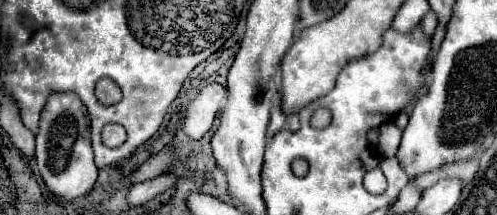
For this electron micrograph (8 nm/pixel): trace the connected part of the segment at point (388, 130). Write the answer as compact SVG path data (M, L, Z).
M393 121L383 123L379 129L379 152L384 157L394 157L399 148L399 144L402 138L402 131L399 130Z

